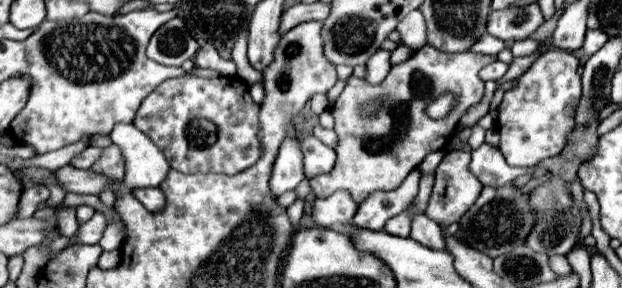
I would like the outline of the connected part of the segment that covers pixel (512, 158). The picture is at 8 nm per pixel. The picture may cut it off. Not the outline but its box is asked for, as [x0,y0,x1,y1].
[496,50,582,166]

